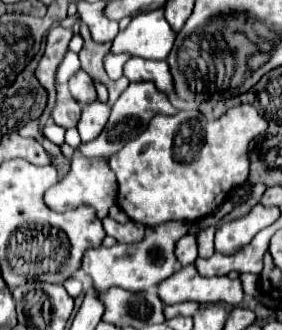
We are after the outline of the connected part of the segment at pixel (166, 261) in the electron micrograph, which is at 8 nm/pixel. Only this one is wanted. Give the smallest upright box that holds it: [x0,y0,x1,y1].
[83,221,191,293]

